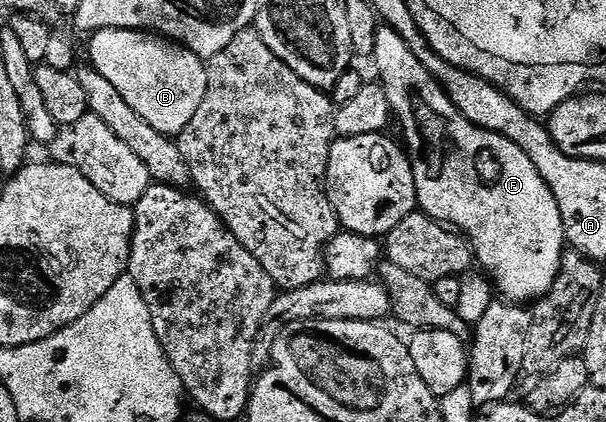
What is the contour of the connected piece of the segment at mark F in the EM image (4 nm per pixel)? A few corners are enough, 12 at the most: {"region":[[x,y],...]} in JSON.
{"region":[[389,26],[372,65],[418,207],[468,238],[502,299],[565,255],[527,152],[477,126]]}

